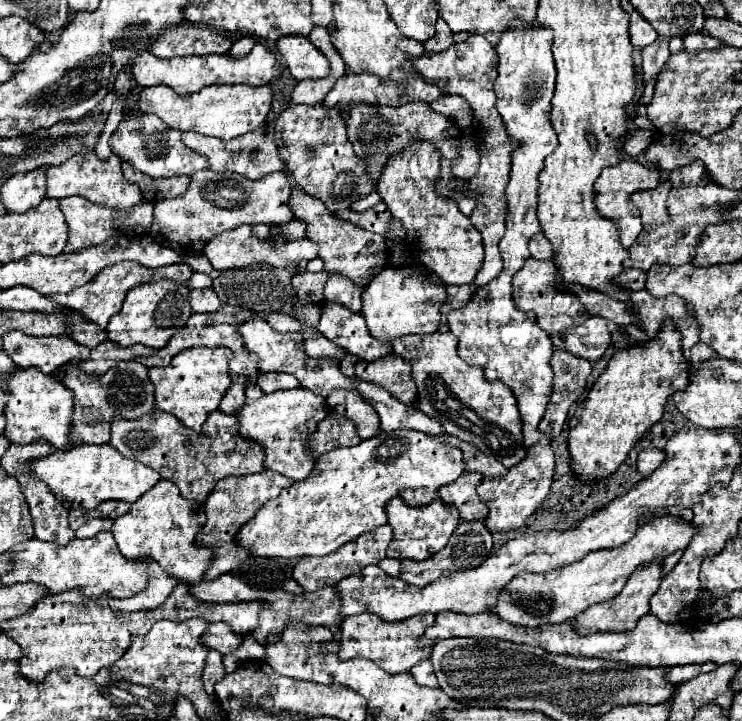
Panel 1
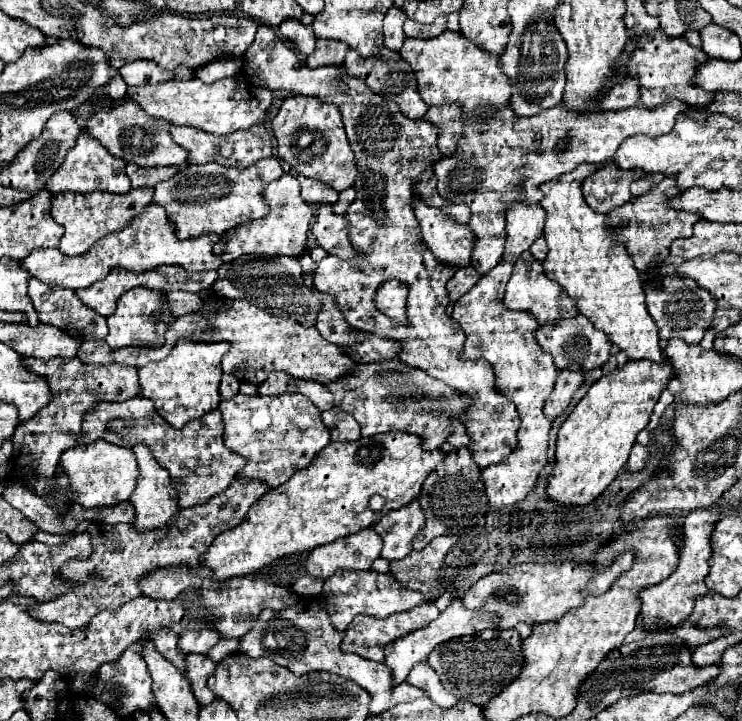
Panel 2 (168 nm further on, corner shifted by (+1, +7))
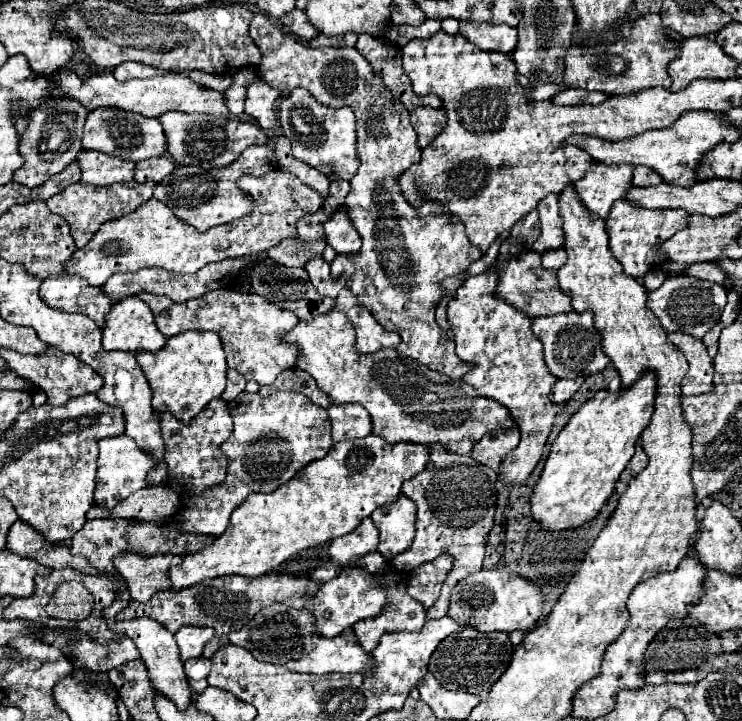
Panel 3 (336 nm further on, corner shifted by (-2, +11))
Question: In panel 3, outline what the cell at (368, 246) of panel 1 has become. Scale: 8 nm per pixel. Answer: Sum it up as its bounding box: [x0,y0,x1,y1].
[324,212,362,254]

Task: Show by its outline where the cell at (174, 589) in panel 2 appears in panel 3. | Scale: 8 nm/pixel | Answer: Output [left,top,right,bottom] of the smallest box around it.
[112,552,172,602]

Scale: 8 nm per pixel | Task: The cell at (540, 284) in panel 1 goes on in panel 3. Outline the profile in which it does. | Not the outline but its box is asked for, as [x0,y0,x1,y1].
[490,252,570,318]

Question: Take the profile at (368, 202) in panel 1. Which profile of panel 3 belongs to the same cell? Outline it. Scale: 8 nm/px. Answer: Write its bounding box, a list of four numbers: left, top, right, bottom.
[324,180,350,212]

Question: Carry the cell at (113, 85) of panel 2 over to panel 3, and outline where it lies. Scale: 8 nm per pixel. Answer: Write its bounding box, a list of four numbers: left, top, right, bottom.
[114,62,160,80]

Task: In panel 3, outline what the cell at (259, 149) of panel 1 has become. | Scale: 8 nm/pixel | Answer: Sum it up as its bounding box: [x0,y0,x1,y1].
[160,112,268,168]

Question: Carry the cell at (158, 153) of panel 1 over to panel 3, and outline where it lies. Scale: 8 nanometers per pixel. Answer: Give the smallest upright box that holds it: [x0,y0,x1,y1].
[82,108,166,162]

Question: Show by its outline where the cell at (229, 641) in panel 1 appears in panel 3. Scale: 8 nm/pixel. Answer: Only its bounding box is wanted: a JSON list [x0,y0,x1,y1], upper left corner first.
[174,626,214,662]

